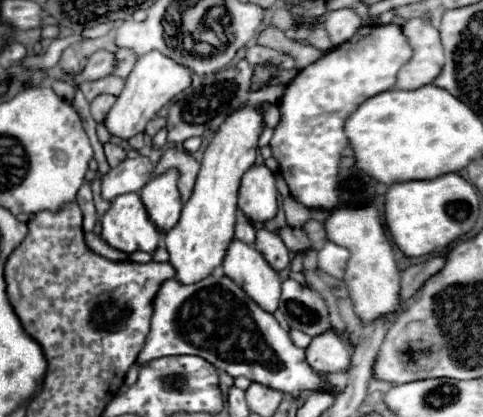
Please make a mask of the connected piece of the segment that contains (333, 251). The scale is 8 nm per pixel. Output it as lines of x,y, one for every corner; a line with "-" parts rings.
326,242
326,246
318,252
318,266
326,274
330,274
334,278
342,278
348,258
350,258
350,252
344,246
338,246
334,242

